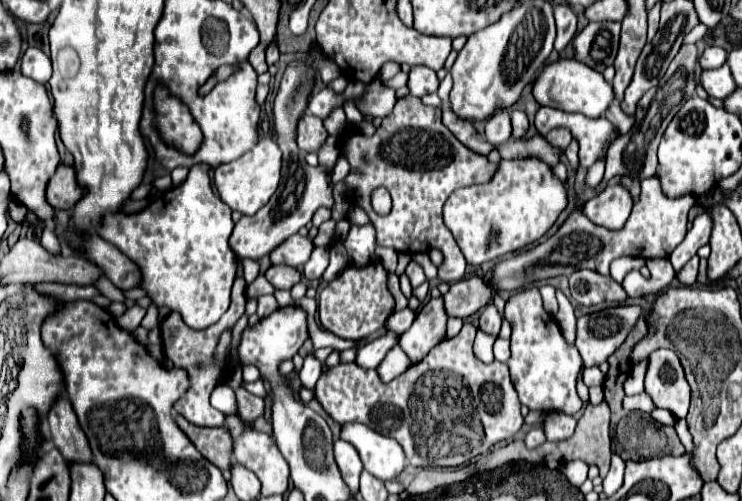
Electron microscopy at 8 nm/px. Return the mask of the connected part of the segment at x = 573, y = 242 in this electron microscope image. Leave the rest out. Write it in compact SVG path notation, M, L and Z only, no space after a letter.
M651 176L641 182L641 196L633 206L633 212L627 224L621 230L607 230L595 226L587 216L579 214L577 210L565 220L565 224L545 242L509 258L495 268L495 286L499 290L519 290L529 286L537 280L547 280L559 274L573 274L575 270L595 270L607 276L609 264L621 256L643 256L643 258L667 258L685 238L687 234L687 214L689 208L695 204L691 194L679 198L667 198L663 188L659 186L659 178Z

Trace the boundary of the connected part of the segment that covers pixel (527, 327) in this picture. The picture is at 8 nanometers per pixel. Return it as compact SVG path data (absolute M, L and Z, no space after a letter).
M533 286L513 294L505 302L505 320L511 322L513 330L511 358L507 364L511 370L513 386L517 382L517 394L521 404L525 404L529 410L541 410L541 412L561 410L563 414L569 416L579 412L583 402L577 396L575 380L581 368L581 356L575 346L569 346L565 342L555 318L545 312L539 290Z

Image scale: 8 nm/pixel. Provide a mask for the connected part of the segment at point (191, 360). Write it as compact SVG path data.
M241 276L235 278L231 289L231 302L229 310L223 314L223 318L205 328L205 330L189 330L189 326L183 322L181 314L179 312L171 312L163 322L161 322L161 340L163 340L163 348L165 348L165 354L167 358L177 366L177 368L185 368L189 372L189 378L191 378L191 388L187 390L187 394L175 404L175 410L187 418L191 424L195 426L207 426L207 428L217 428L217 426L223 426L225 424L225 414L221 414L219 410L215 410L211 404L209 404L209 396L213 392L215 386L219 386L221 382L227 380L229 376L229 370L219 366L215 362L215 354L217 354L217 342L221 338L221 334L225 330L231 330L237 320L243 316L245 312L245 304L247 304L247 296L245 296L245 290L247 290L247 284Z

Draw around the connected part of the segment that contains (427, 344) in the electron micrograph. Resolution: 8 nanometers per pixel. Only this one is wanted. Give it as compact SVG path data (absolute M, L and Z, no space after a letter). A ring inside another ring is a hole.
M431 298L423 310L417 312L419 318L413 322L413 330L407 330L401 334L399 346L407 352L411 362L417 363L425 356L427 352L441 344L447 336L447 312L443 310L443 298ZM419 314L429 314L429 316L419 316Z

